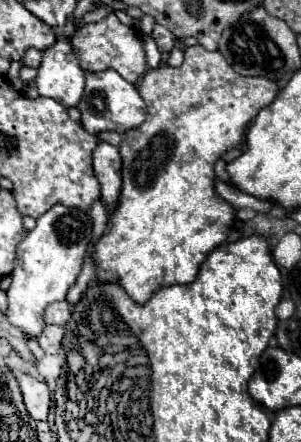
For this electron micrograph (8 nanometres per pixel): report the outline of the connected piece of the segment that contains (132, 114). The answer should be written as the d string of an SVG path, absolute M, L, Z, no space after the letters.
M104 70L104 72L88 72L86 74L86 88L82 94L82 100L78 104L78 110L82 114L80 122L86 132L98 136L100 132L118 132L124 134L132 128L138 128L144 118L146 118L146 104L140 98L138 90L120 78L114 70Z

